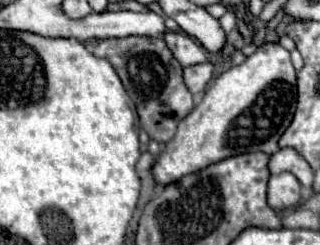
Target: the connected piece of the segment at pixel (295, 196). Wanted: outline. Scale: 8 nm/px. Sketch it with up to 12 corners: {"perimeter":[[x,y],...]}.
{"perimeter":[[293,173],[271,175],[269,205],[299,203],[301,183]]}

